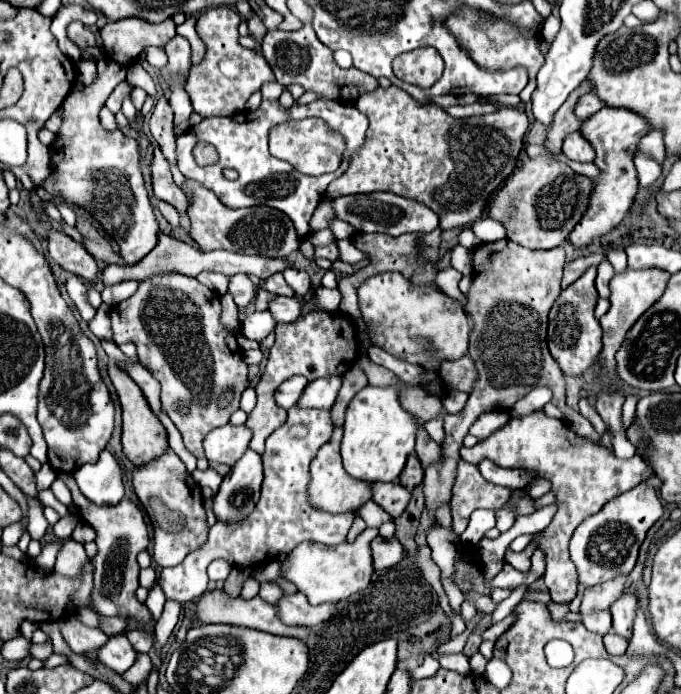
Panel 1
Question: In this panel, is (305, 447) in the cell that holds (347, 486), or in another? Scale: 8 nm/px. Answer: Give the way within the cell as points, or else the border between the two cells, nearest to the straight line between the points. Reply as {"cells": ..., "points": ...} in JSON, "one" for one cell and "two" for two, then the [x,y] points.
{"cells":"two","points":[[332,434],[331,440],[324,443],[314,459],[312,459],[308,488]]}

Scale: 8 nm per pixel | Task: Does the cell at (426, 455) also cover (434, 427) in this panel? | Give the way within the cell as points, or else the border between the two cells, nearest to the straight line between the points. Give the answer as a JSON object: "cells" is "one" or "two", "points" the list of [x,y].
{"cells":"two","points":[[423,426],[424,429],[426,429],[426,431],[428,432],[428,435],[434,441],[436,441],[436,443],[440,444]]}

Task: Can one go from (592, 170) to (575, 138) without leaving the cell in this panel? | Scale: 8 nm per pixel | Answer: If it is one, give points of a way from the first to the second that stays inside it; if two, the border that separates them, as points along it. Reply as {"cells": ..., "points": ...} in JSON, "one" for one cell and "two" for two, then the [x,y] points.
{"cells":"two","points":[[562,152],[564,152],[564,155],[568,159],[571,159],[575,162],[594,162]]}

